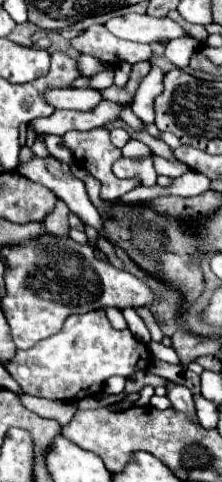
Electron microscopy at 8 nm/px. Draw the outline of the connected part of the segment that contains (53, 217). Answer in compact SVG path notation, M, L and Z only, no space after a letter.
M58 200L56 208L50 212L50 216L44 220L44 226L46 226L46 232L52 234L52 236L68 236L70 232L70 224L68 224L68 206Z

